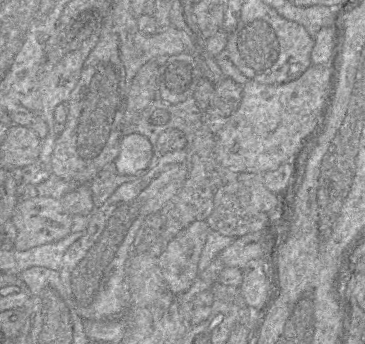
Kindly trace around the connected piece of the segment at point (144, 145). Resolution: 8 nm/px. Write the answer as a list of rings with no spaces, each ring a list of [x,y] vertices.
[[[139,133],[122,136],[119,153],[113,160],[114,168],[119,175],[136,180],[150,170],[153,155],[153,147],[147,137]]]

